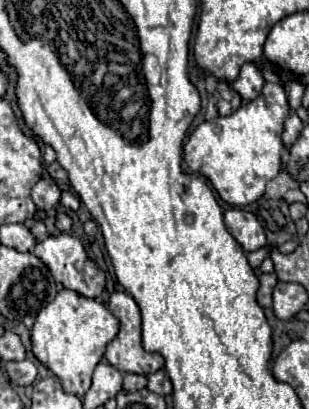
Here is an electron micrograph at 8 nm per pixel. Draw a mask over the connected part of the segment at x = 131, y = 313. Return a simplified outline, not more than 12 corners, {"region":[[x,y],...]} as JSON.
{"region":[[126,292],[110,296],[120,332],[104,358],[120,372],[164,366],[140,338],[140,308]]}

